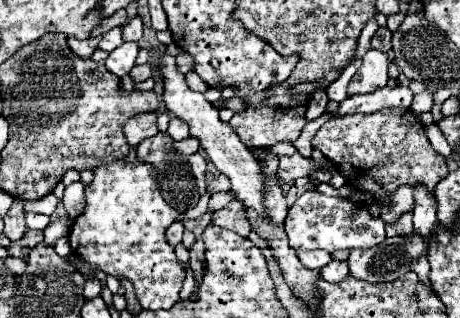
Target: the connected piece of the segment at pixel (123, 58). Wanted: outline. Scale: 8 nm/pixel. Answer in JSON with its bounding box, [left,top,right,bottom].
[106,42,138,76]

